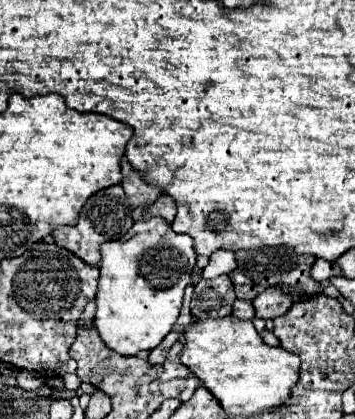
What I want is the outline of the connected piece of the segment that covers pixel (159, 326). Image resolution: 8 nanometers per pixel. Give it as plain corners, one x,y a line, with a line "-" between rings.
163,217
137,221
121,239
103,243
95,325
105,345
119,355
155,349
179,317
183,291
191,281
195,261
191,237
175,233

